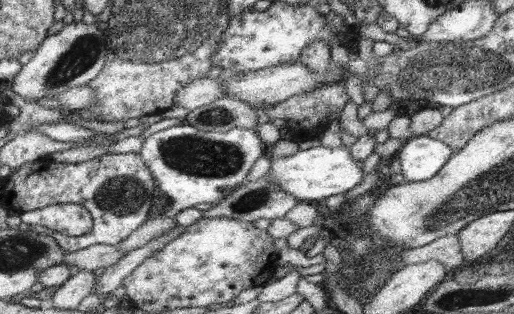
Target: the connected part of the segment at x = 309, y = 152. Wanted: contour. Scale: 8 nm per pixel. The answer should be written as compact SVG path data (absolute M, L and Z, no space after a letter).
M324 146L298 150L286 157L271 159L267 175L273 179L288 195L299 202L317 202L332 195L346 193L363 180L362 161L352 156L346 146L328 148Z

